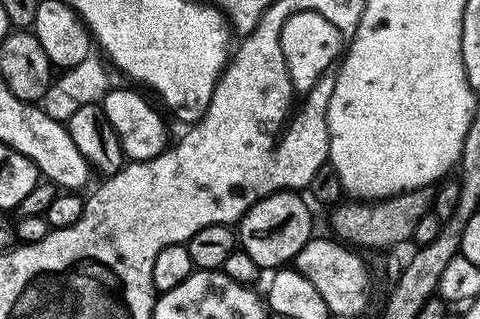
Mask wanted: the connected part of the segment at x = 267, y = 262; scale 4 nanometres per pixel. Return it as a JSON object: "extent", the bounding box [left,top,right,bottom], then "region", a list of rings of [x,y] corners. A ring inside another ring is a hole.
{"extent":[238,190,313,272],"region":[[[278,190],[253,203],[239,219],[238,245],[246,254],[253,256],[253,260],[264,271],[271,272],[294,263],[297,252],[301,252],[301,248],[305,248],[305,244],[313,236],[311,210],[307,207],[308,199],[303,199],[303,196],[293,190]]]}

